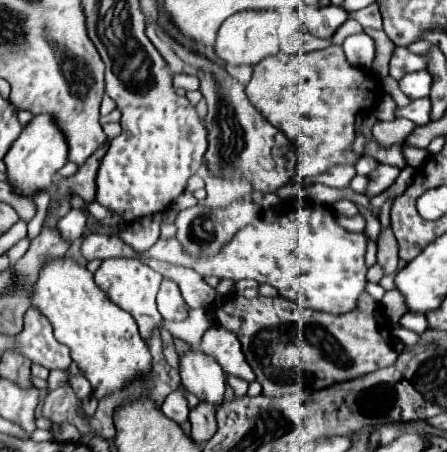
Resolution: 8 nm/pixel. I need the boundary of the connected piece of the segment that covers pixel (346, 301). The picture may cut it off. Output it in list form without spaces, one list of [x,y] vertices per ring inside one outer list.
[[[306,197],[284,199],[276,207],[262,211],[248,227],[244,227],[220,253],[208,259],[186,255],[178,241],[158,239],[158,243],[140,253],[174,265],[192,267],[200,275],[228,277],[234,281],[254,279],[272,285],[282,297],[296,301],[302,307],[318,309],[332,315],[342,315],[354,309],[356,299],[366,285],[366,235],[352,233],[338,225],[334,209]]]

